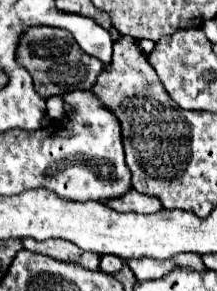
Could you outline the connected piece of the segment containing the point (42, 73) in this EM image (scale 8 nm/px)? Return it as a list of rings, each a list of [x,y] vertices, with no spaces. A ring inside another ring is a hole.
[[[44,25],[28,27],[20,35],[20,41],[16,47],[16,63],[30,71],[30,75],[34,79],[34,87],[44,99],[48,99],[52,95],[64,95],[64,93],[72,91],[72,87],[74,87],[74,91],[90,89],[94,85],[98,73],[104,69],[104,63],[98,61],[96,57],[86,55],[68,31],[44,27]]]

